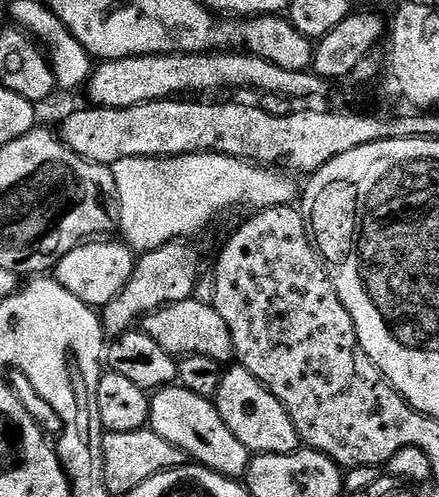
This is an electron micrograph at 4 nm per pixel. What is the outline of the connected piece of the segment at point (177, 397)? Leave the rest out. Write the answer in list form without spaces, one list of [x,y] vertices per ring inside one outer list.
[[[176,383],[156,390],[149,398],[148,428],[167,439],[167,443],[175,443],[175,447],[184,451],[196,464],[213,473],[222,473],[230,479],[244,478],[251,456],[249,449],[231,435],[231,427],[223,423],[216,404],[210,398],[191,395],[191,391]]]

